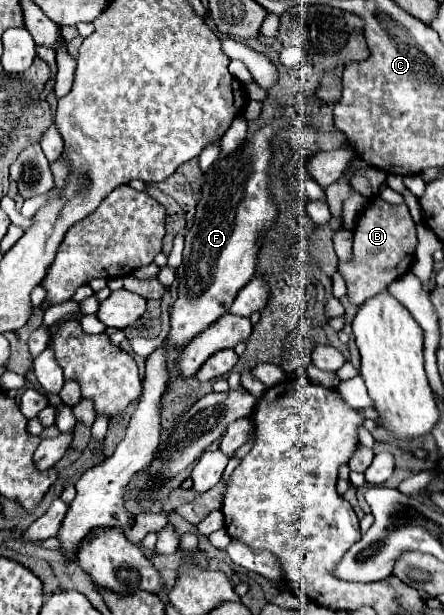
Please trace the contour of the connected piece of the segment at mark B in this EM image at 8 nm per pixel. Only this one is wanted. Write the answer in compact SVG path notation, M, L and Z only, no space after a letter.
M375 197L367 203L365 211L357 219L353 235L353 259L339 261L337 271L347 283L347 299L353 305L361 305L367 297L387 289L391 281L395 281L397 277L407 273L407 269L411 269L417 247L417 235L415 221L411 219L407 205L389 205L381 197Z

